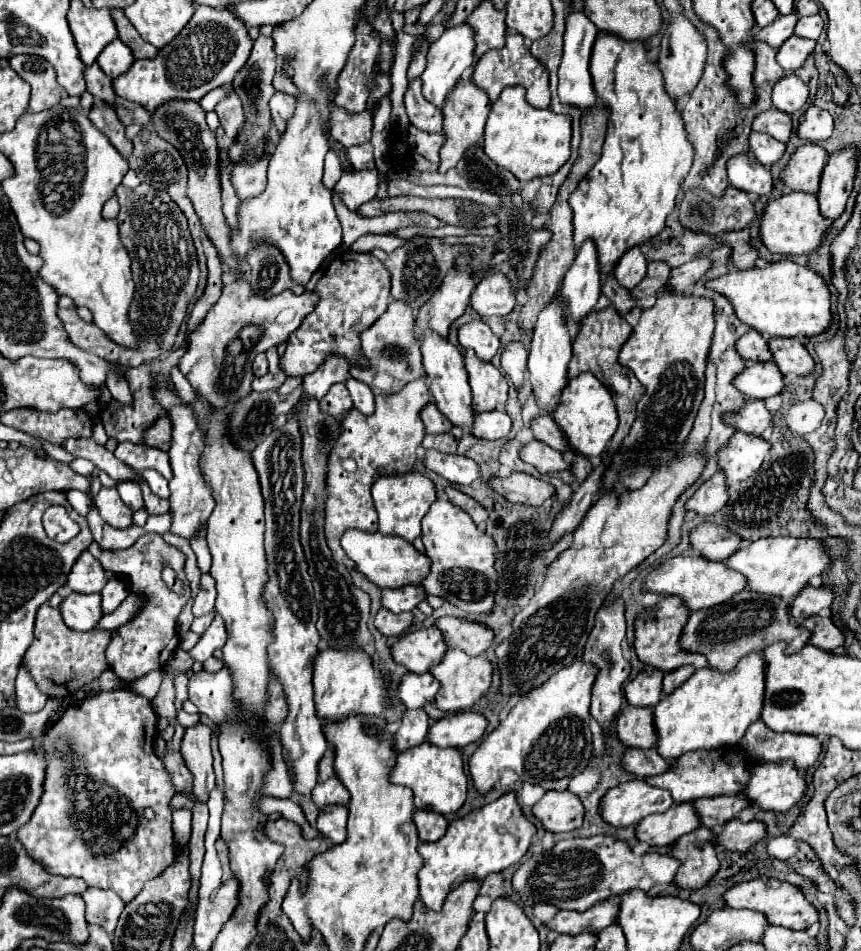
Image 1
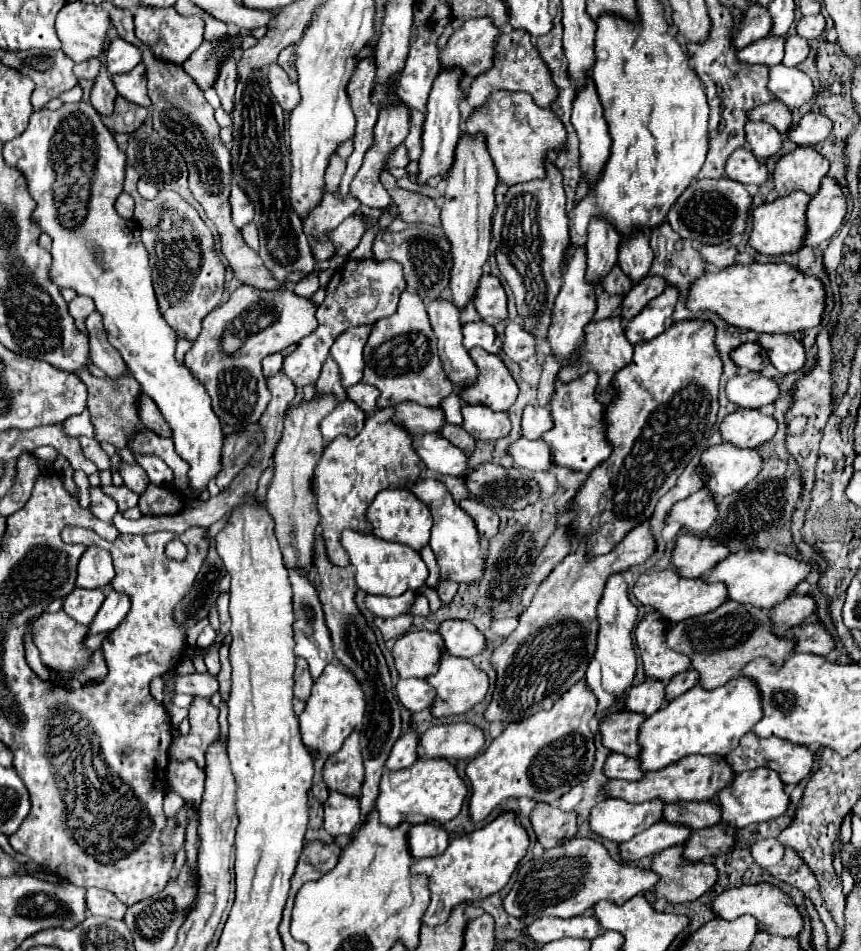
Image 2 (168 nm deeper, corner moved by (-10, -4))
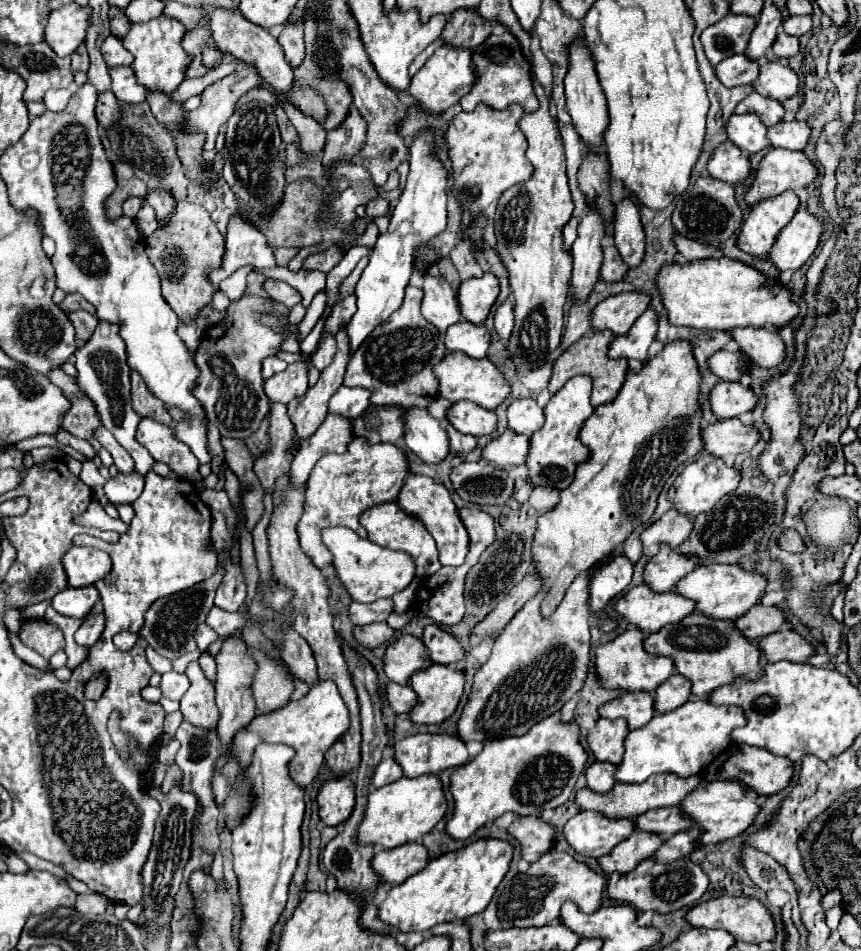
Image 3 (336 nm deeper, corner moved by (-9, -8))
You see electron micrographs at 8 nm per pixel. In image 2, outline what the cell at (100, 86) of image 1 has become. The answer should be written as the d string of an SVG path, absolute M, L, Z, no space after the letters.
M92 58L88 62L82 62L82 64L76 64L74 66L74 76L80 80L80 78L86 78L86 80L96 80L96 72L100 72L100 60L98 58Z

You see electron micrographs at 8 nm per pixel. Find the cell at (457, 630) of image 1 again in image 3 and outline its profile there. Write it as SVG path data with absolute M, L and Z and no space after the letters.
M435 624L425 626L421 642L427 648L431 662L435 664L451 664L465 658L465 652L459 646L459 642L449 632L445 632Z

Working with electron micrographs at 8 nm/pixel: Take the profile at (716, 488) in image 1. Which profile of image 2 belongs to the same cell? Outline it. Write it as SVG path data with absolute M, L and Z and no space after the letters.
M702 488L696 494L688 496L686 500L680 500L678 504L674 504L674 508L668 516L668 522L678 520L688 530L702 534L716 520L716 504L718 502L712 500L712 496L708 496L708 492L704 492L704 488Z

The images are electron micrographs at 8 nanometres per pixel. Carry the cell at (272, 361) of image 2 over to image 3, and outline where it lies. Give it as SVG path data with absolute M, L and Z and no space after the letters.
M271 356L271 358L265 358L265 360L263 360L261 374L263 374L263 378L267 380L267 378L271 378L273 374L283 372L285 368L287 368L287 362L283 362L283 360L281 360L281 358L277 358L277 356Z

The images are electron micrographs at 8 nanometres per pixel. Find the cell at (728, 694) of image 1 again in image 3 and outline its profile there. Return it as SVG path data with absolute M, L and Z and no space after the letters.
M707 700L687 702L673 712L655 714L643 728L631 730L625 738L625 756L617 766L615 780L641 784L653 774L677 774L681 778L699 774L715 756L731 746L731 732L747 724L743 710L735 706L713 706Z

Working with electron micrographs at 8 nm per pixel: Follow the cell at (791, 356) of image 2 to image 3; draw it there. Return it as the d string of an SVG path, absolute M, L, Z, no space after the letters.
M735 328L731 330L733 340L739 344L739 350L749 358L749 362L775 368L785 358L785 344L777 332L765 328Z

